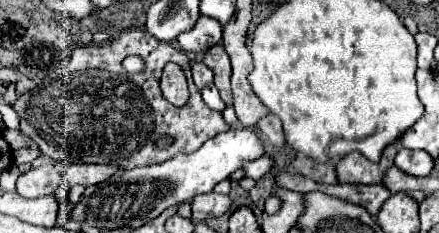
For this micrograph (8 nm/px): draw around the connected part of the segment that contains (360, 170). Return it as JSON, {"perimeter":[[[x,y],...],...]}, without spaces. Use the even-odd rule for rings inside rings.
{"perimeter":[[[389,146],[379,162],[371,162],[363,158],[359,152],[347,154],[343,160],[337,162],[337,180],[341,184],[379,184],[385,172],[393,166],[393,158],[397,154],[395,146]]]}

